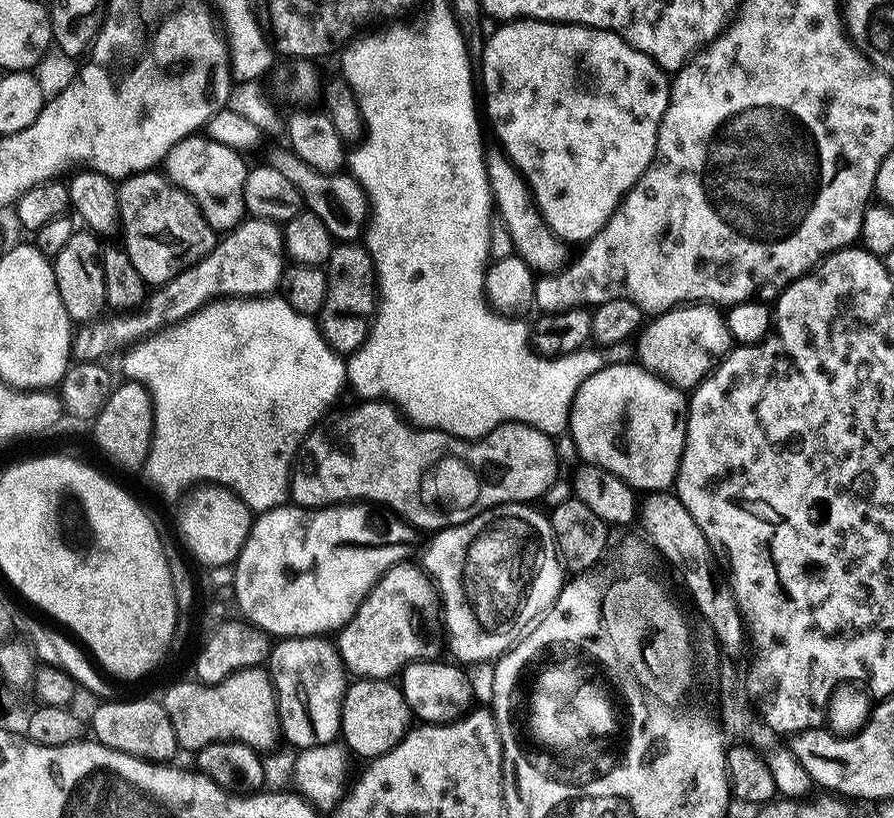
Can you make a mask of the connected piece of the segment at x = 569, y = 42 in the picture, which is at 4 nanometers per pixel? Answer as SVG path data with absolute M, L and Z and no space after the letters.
M514 20L504 22L500 28L484 44L484 61L479 61L478 76L484 79L482 88L482 104L488 107L486 120L492 123L500 144L504 147L503 155L507 157L513 168L520 173L530 189L541 219L548 224L549 231L569 245L579 245L596 237L611 220L612 215L623 203L625 196L632 191L640 177L652 167L656 158L656 143L660 137L660 124L668 110L670 97L670 80L664 69L659 68L652 59L630 46L618 34L607 32L601 28L586 28L583 24L558 24L550 20Z

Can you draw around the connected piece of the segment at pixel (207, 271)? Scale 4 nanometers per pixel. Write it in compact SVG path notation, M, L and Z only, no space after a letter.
M245 219L231 229L206 258L175 276L170 283L157 287L143 307L131 313L136 317L136 341L143 342L161 330L183 323L221 298L264 298L275 293L272 291L279 284L281 287L286 276L284 260L286 247L281 225L271 220Z

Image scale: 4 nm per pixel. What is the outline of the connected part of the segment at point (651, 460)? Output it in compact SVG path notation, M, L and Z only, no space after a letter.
M609 363L590 378L586 378L586 382L582 382L572 403L572 412L568 416L568 432L576 443L581 461L596 464L599 468L618 474L618 478L622 478L641 493L663 492L675 485L676 476L680 472L679 459L668 460L664 451L672 440L672 428L676 428L676 444L683 446L686 442L689 397L673 384L667 384L659 376L655 376L653 372L647 372L639 363L631 363Z

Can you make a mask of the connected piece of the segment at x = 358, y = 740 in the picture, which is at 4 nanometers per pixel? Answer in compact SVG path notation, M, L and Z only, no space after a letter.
M356 678L352 685L344 688L344 699L340 706L340 736L353 753L367 758L386 754L410 731L414 717L399 683L387 680Z

